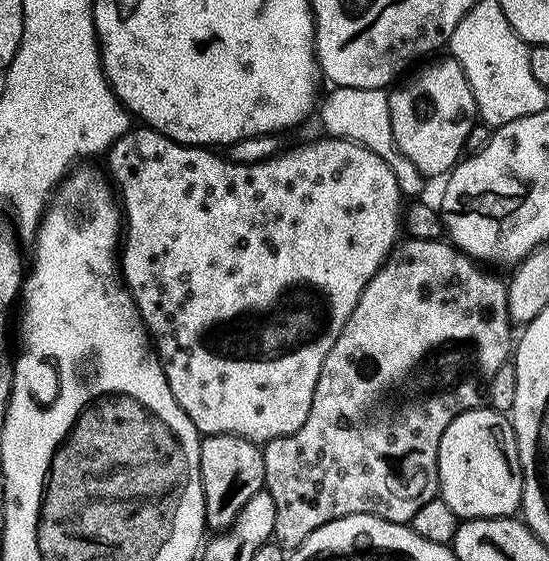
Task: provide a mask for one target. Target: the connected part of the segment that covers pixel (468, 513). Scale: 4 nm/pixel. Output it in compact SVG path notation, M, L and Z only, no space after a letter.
M483 406L452 418L440 438L438 486L441 500L462 520L513 517L522 506L522 459L511 417Z

